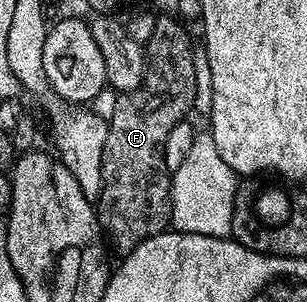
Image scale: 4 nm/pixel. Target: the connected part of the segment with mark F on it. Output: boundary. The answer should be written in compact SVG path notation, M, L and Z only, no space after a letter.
M157 17L155 31L151 31L151 39L143 45L145 77L137 88L116 98L113 114L107 117L109 130L107 143L103 143L101 195L95 208L102 234L121 255L156 233L166 232L171 221L171 170L165 162L165 144L171 127L194 112L196 91L192 62L195 43L185 25L173 17Z

